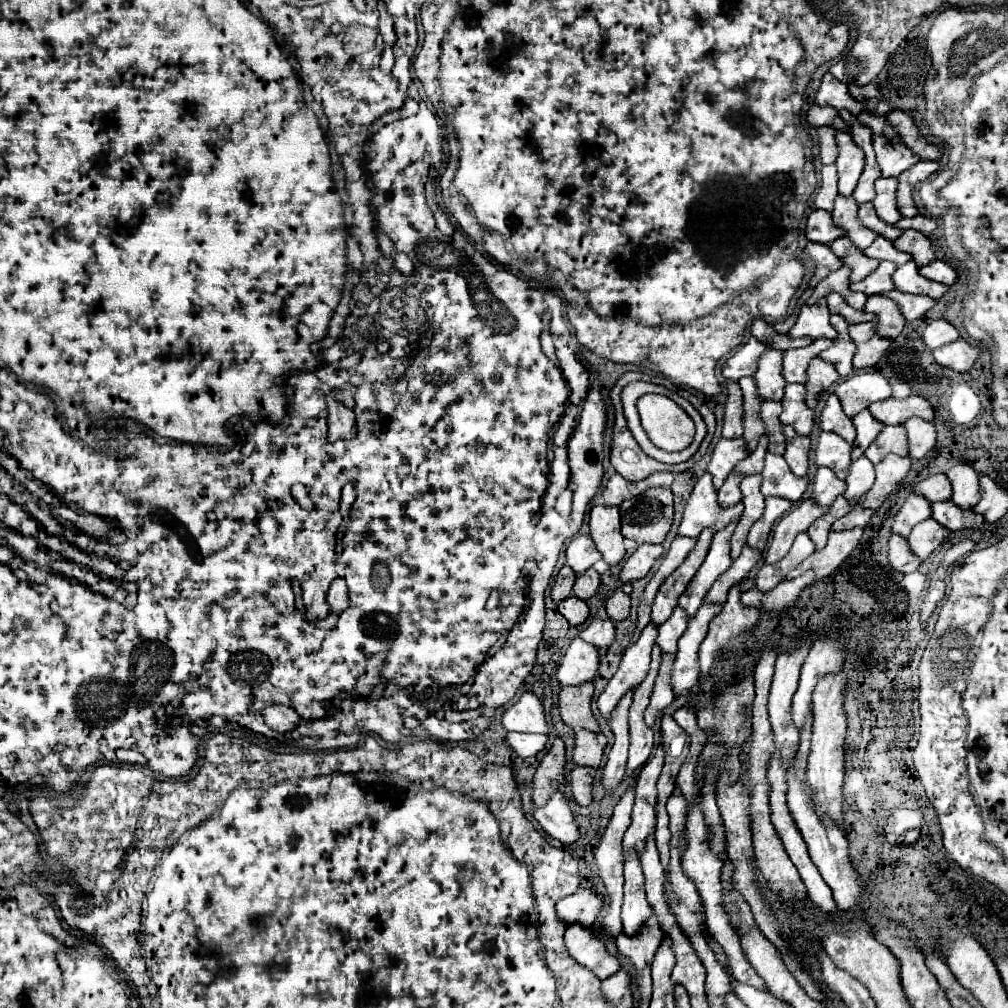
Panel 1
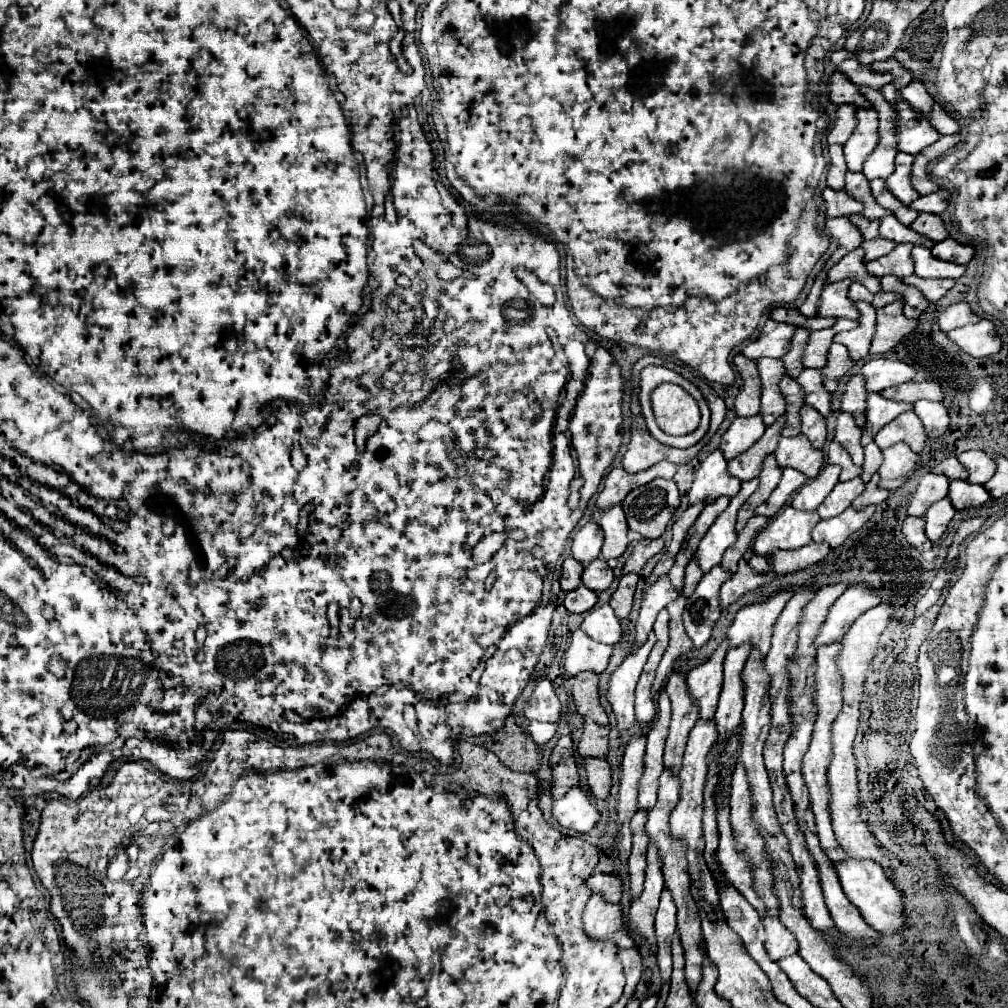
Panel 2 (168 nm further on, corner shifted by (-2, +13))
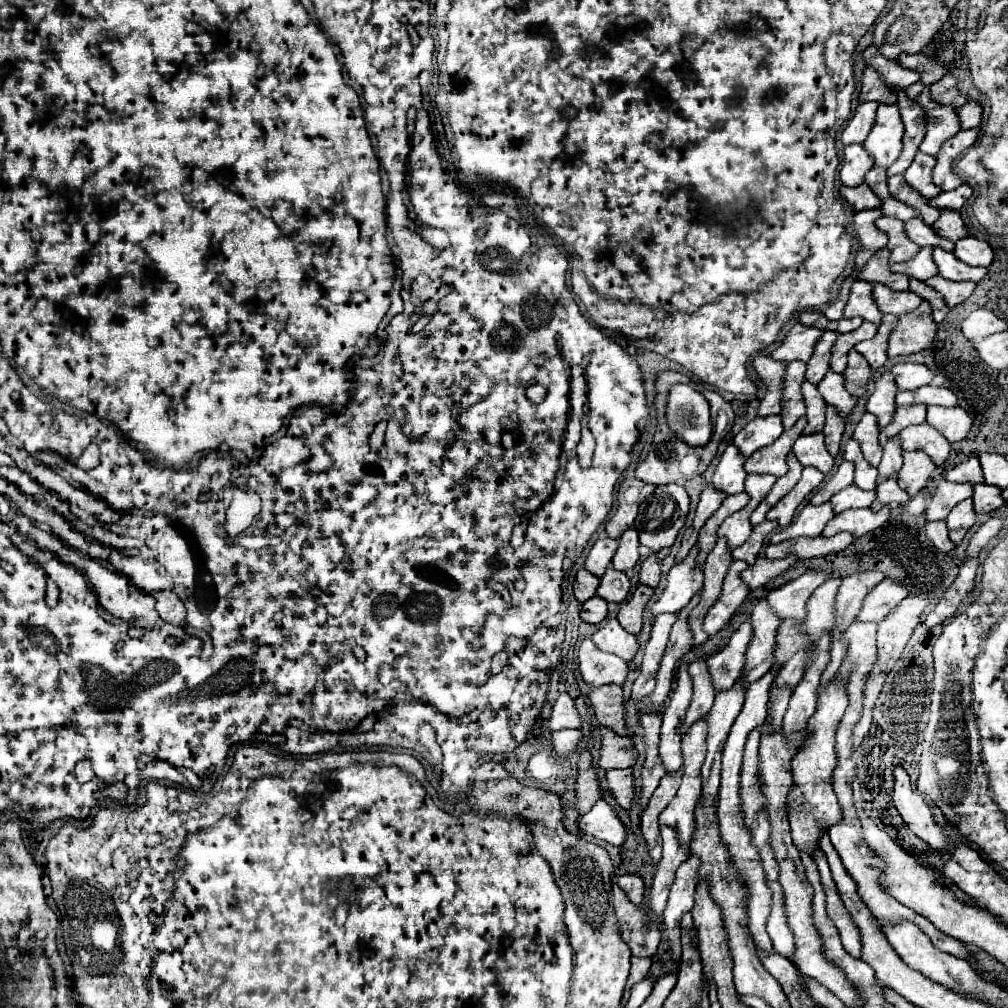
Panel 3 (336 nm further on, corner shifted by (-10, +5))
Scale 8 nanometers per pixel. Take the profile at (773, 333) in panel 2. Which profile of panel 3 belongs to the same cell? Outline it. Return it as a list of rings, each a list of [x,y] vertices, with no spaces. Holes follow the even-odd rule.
[[[795,324],[793,330],[787,334],[785,342],[771,354],[771,358],[785,360],[785,362],[791,362],[791,360],[807,362],[811,358],[821,334],[823,334],[823,330],[819,330],[815,326]]]

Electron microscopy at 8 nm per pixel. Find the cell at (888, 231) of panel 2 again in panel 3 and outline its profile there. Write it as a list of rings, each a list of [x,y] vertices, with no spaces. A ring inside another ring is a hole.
[[[913,218],[913,220],[905,222],[905,232],[907,232],[907,236],[909,236],[915,244],[919,244],[919,246],[941,246],[941,248],[945,248],[945,250],[949,250],[949,252],[951,252],[953,246],[955,246],[951,240],[937,236],[937,234],[933,232],[933,228],[931,228],[929,224],[925,224],[921,218]]]

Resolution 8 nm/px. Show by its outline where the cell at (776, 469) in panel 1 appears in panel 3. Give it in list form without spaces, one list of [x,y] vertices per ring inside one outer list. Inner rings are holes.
[[[823,432],[799,436],[797,442],[795,442],[795,446],[793,446],[793,452],[795,452],[797,460],[803,466],[813,466],[813,468],[821,470],[823,474],[827,474],[833,468],[833,464],[835,464],[833,456],[825,448]]]

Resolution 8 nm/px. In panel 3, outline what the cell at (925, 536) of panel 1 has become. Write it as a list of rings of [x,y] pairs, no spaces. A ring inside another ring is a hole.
[[[971,498],[957,504],[945,520],[947,528],[949,528],[949,538],[955,544],[959,544],[965,538],[965,534],[969,532],[969,528],[975,524],[975,520],[977,520],[977,514],[973,510],[973,500]]]

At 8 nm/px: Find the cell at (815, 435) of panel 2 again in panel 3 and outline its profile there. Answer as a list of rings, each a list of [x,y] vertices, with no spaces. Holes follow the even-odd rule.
[[[827,406],[827,422],[825,422],[823,434],[825,434],[825,444],[829,454],[837,456],[843,432],[845,432],[845,418],[839,416],[839,412],[833,406]]]

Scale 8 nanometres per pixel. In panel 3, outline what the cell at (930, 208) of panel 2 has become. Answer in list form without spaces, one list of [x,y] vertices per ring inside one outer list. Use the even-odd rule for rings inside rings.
[[[963,184],[955,190],[949,190],[949,192],[941,192],[939,196],[931,198],[929,204],[939,208],[939,210],[959,210],[973,194],[973,188],[969,184]]]

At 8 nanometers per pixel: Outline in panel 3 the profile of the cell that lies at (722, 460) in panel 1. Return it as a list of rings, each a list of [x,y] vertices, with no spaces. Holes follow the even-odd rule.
[[[757,416],[733,438],[733,444],[741,450],[743,456],[751,456],[755,450],[775,442],[781,432],[781,416]]]

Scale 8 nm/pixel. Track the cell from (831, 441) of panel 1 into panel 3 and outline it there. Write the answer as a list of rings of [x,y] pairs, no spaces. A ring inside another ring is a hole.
[[[865,412],[865,416],[861,418],[861,422],[857,424],[853,432],[853,438],[861,444],[865,460],[869,460],[871,466],[879,466],[881,456],[883,456],[883,446],[879,444],[879,426],[873,414]]]

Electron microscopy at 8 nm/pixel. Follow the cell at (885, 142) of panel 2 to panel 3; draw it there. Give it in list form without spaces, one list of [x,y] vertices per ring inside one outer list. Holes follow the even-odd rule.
[[[905,90],[897,92],[899,96],[899,106],[901,106],[901,118],[903,118],[903,124],[905,124],[905,136],[903,136],[903,152],[901,156],[889,166],[887,174],[893,176],[893,174],[903,174],[909,164],[913,162],[917,150],[919,150],[919,144],[925,136],[925,108],[907,96]]]

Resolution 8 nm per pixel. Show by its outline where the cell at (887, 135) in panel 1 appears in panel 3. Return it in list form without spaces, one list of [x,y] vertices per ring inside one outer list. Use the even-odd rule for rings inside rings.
[[[917,82],[917,84],[909,86],[907,92],[909,92],[911,98],[917,98],[917,102],[921,102],[925,106],[925,110],[929,110],[927,136],[921,142],[919,150],[925,152],[925,154],[937,156],[941,144],[961,130],[961,122],[959,122],[957,110],[951,104],[935,102],[931,98],[931,94],[929,94],[929,86],[923,84],[923,82]]]

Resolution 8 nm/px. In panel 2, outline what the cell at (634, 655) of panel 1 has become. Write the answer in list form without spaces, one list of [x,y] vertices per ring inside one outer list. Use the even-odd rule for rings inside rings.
[[[661,576],[643,596],[643,604],[639,610],[639,620],[637,620],[637,630],[635,630],[635,644],[641,646],[643,642],[647,642],[649,632],[653,630],[653,622],[657,618],[657,614],[675,598],[679,596],[677,590],[673,590],[673,586],[669,586],[669,578]]]

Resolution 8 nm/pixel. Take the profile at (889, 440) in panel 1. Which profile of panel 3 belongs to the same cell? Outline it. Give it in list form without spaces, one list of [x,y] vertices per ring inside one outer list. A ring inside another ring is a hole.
[[[927,422],[905,428],[899,434],[899,438],[901,438],[903,450],[923,450],[925,454],[929,454],[929,458],[935,464],[943,464],[949,456],[949,448],[951,448],[949,440]]]

